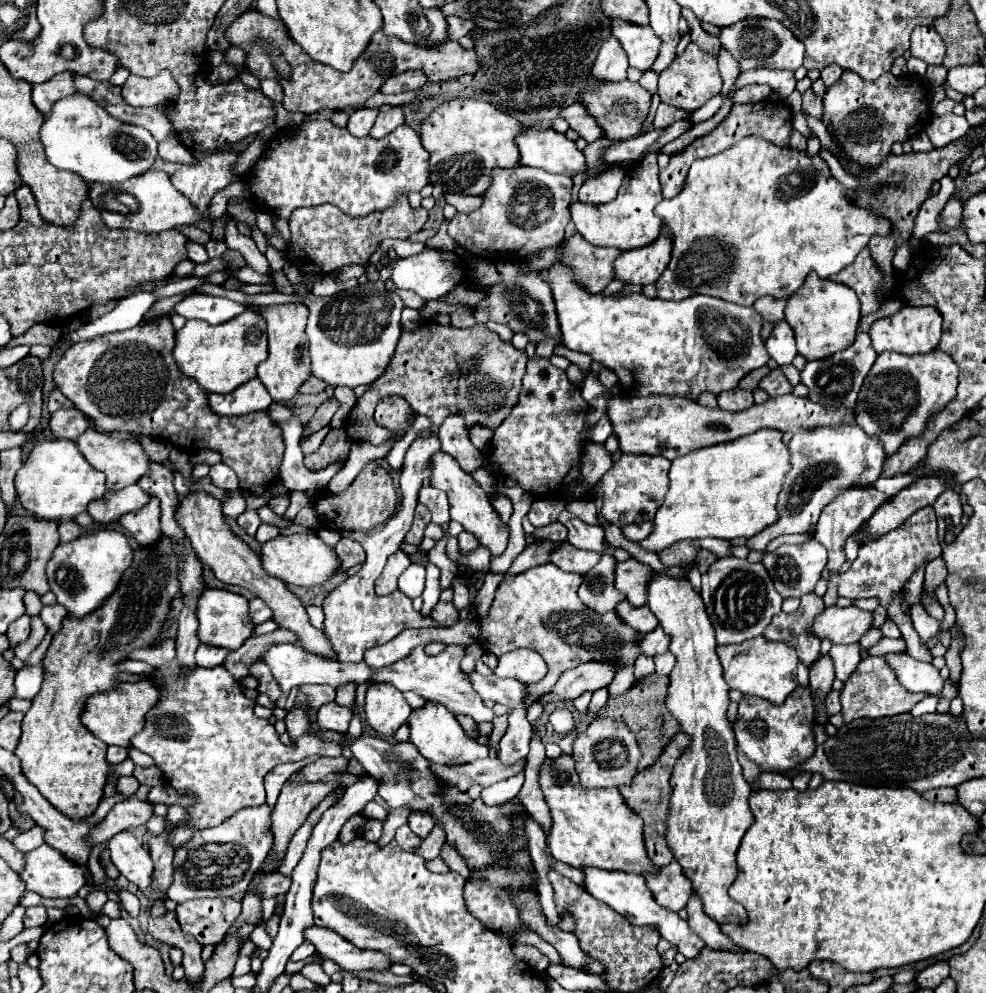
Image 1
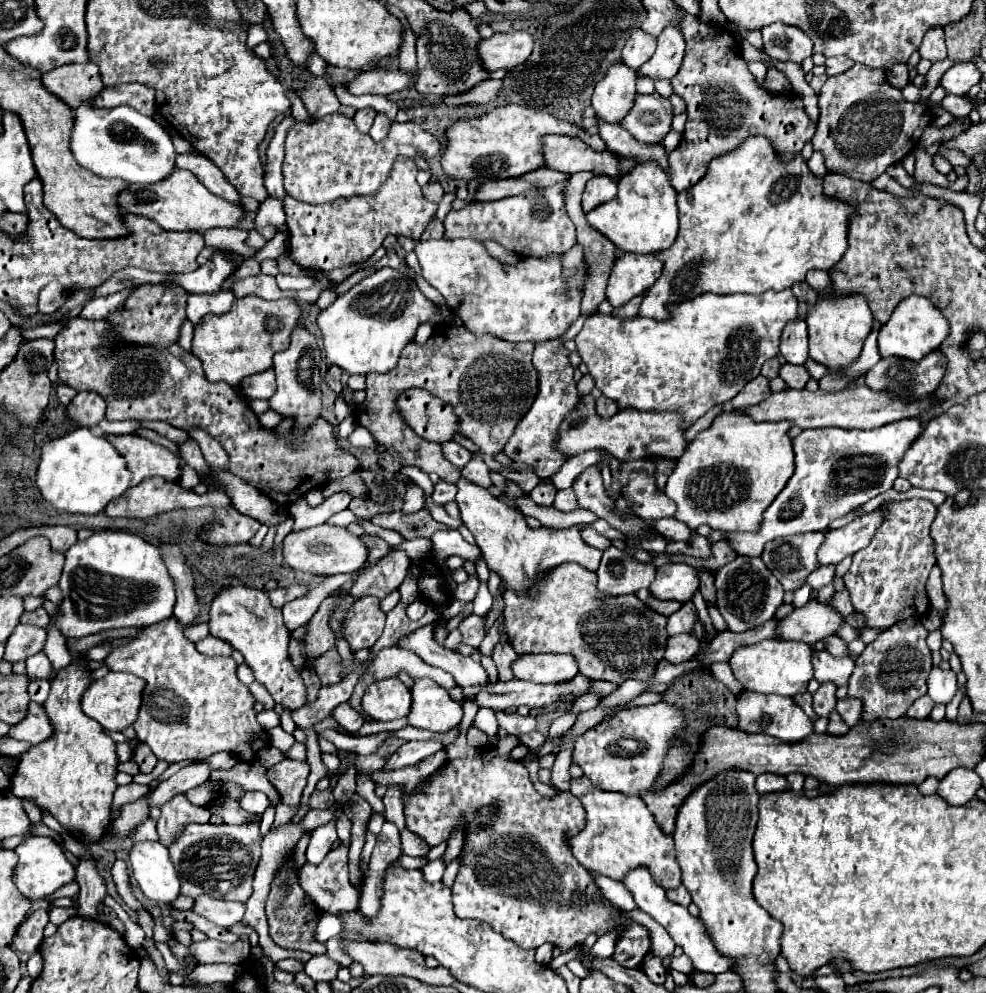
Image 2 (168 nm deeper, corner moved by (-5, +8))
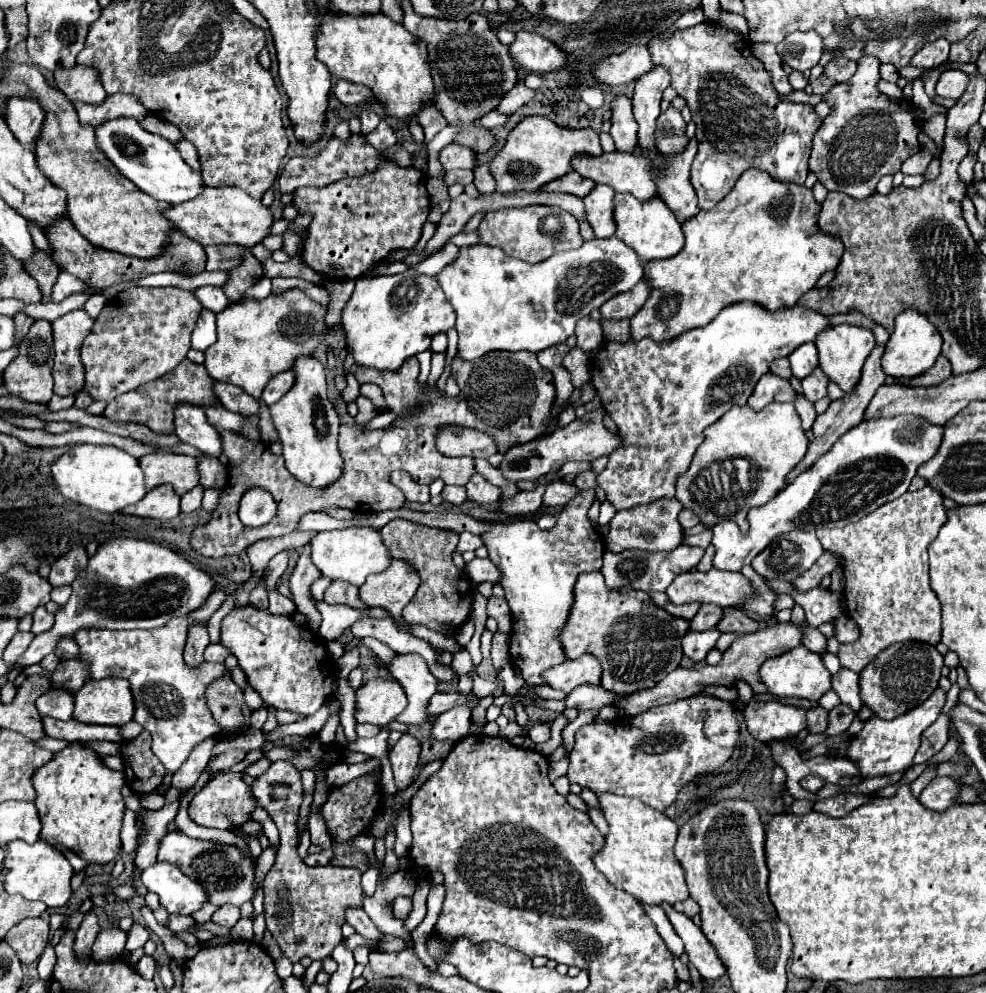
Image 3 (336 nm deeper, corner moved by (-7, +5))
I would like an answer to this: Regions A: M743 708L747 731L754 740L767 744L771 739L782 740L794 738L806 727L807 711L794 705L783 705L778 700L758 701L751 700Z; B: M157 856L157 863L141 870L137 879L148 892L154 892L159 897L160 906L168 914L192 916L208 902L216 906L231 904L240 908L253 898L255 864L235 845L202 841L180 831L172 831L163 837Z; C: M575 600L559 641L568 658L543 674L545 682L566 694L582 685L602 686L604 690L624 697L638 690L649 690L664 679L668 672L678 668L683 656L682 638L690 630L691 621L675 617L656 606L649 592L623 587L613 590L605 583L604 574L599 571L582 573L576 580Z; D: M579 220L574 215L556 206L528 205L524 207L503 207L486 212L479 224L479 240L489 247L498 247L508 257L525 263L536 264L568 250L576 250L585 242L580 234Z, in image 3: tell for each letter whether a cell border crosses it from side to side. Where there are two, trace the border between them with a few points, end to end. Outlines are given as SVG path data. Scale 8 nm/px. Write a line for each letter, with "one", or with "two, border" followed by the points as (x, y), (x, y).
A: one
B: two, border (158, 860), (167, 861), (177, 866), (185, 874), (197, 881), (208, 893), (209, 901)
C: two, border (569, 658), (580, 656), (583, 653), (595, 656), (602, 667), (600, 675), (601, 685)
D: one

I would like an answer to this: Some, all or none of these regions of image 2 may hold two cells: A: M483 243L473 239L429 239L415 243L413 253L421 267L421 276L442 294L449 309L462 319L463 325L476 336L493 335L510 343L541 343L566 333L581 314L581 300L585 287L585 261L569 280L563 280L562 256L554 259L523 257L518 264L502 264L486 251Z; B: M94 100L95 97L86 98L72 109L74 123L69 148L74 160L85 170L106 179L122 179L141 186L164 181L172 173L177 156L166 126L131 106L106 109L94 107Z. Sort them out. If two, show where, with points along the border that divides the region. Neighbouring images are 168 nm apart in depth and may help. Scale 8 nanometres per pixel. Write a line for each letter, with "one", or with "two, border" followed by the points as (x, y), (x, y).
A: one
B: one

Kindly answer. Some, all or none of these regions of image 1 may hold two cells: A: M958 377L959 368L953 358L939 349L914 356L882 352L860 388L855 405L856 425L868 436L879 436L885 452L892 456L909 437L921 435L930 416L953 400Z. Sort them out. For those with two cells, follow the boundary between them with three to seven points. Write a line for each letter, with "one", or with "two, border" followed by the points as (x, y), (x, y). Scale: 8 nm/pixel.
A: one

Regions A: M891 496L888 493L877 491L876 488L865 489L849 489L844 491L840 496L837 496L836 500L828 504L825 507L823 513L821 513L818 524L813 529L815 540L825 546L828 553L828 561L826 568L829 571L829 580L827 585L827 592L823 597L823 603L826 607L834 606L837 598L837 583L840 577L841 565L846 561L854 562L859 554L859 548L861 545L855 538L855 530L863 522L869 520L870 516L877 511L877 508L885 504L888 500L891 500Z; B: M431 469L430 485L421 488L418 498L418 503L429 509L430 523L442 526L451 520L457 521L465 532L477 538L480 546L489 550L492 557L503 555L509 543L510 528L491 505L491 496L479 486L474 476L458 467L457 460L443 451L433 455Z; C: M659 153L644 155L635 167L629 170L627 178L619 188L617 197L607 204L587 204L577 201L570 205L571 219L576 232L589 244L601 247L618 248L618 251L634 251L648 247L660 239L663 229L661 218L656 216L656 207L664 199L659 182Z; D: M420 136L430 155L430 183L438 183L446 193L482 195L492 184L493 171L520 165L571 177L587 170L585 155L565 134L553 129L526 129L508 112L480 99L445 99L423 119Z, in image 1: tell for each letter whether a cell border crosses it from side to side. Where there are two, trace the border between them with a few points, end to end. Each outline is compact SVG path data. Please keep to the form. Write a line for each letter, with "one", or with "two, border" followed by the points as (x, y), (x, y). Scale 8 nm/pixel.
A: two, border (853, 533), (845, 539), (842, 548), (846, 560)
B: two, border (430, 485), (440, 488), (445, 492), (449, 505), (449, 517), (451, 519)
C: one
D: two, border (526, 129), (515, 137), (520, 155), (520, 164)

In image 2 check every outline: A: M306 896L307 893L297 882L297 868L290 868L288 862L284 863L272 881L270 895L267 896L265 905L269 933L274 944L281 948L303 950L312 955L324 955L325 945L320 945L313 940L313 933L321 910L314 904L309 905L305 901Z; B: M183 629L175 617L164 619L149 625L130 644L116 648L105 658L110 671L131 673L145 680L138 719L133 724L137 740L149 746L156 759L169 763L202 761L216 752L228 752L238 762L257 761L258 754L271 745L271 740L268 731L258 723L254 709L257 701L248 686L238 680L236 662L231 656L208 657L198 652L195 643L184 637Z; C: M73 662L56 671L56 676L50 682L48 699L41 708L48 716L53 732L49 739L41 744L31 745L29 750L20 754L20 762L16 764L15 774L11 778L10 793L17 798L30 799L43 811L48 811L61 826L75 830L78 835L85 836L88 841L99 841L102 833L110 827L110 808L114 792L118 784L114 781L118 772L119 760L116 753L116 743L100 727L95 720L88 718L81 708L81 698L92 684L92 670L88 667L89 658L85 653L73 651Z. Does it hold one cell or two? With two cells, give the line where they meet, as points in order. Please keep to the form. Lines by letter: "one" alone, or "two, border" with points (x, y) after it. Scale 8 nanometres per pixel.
A: one
B: one
C: one

